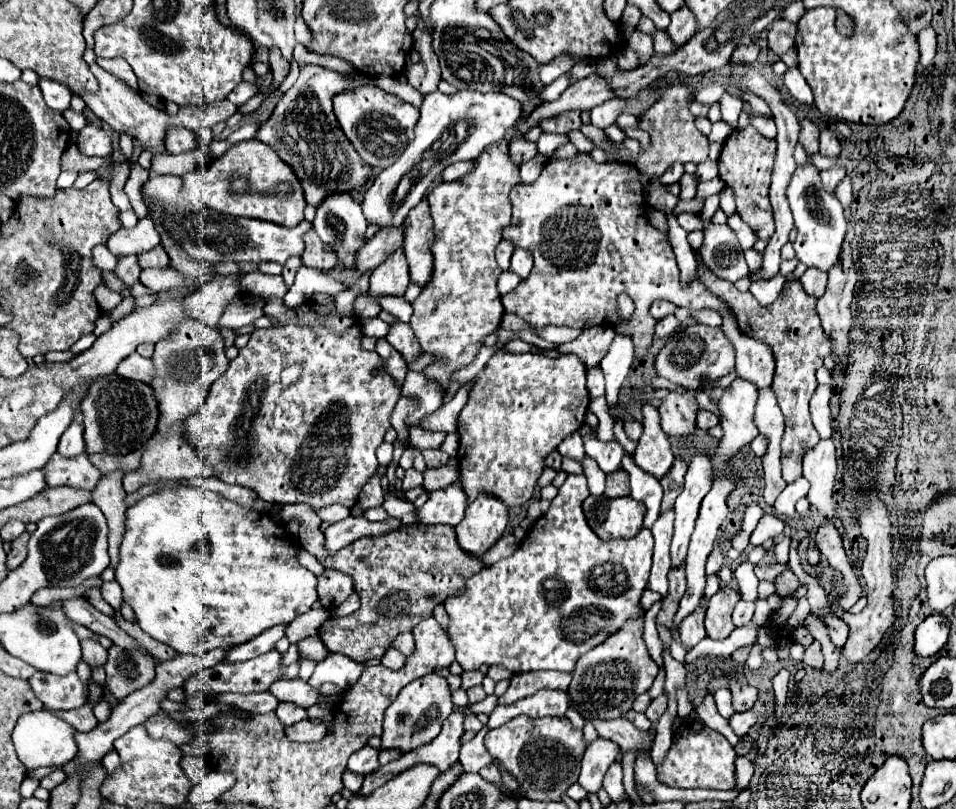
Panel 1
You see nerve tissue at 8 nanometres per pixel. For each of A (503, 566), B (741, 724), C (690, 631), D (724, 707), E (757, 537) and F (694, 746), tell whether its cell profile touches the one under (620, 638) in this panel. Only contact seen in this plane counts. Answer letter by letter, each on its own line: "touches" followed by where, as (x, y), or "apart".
A: touches (602, 642)
B: apart
C: apart
D: apart
E: apart
F: apart

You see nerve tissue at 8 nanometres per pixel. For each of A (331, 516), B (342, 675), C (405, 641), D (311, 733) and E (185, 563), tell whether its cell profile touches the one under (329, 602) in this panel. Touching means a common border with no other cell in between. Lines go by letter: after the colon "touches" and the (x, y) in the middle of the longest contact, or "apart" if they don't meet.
A: apart
B: apart
C: apart
D: apart
E: touches (316, 586)

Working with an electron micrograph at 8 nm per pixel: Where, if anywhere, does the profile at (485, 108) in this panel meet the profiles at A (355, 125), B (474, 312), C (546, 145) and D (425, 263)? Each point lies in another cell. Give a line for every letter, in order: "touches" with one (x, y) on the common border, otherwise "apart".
A: touches (408, 145)
B: touches (488, 145)
C: apart
D: touches (410, 211)

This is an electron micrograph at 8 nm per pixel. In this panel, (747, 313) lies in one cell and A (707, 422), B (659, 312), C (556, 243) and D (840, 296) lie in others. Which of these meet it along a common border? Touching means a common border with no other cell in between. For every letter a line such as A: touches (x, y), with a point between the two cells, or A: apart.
A: apart
B: apart
C: touches (738, 326)
D: touches (822, 327)

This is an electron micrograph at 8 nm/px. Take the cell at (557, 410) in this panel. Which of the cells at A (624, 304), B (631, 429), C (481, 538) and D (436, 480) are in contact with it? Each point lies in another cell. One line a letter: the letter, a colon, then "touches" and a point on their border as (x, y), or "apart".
A: apart
B: apart
C: touches (494, 496)
D: touches (459, 467)

